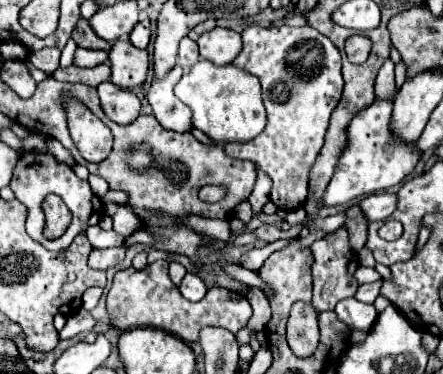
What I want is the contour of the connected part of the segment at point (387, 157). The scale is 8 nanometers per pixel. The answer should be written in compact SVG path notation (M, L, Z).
M376 99L368 109L360 111L352 119L348 127L348 147L342 151L336 173L324 193L326 207L346 203L360 195L372 195L374 191L390 189L398 185L408 173L412 173L412 169L420 159L420 151L414 151L412 143L404 145L392 139L392 133L388 131L390 115L392 115L392 101Z

